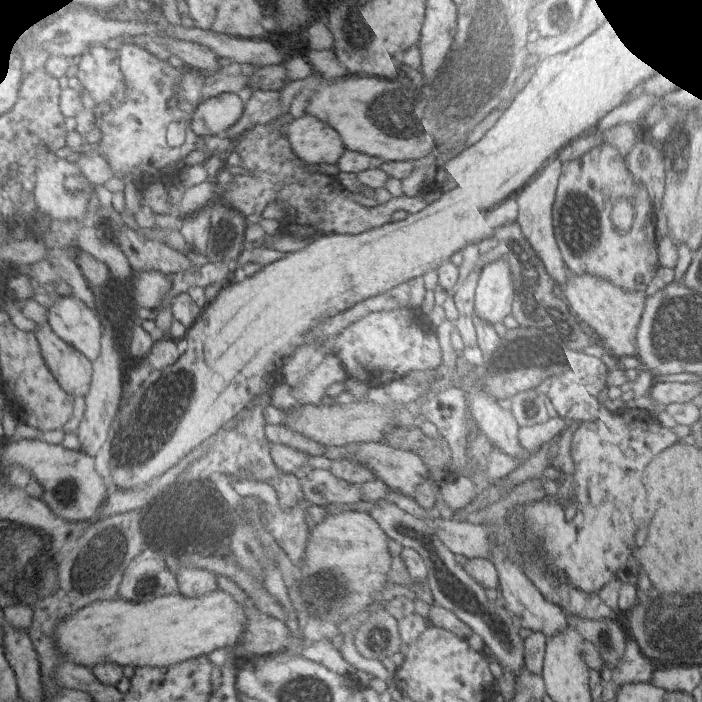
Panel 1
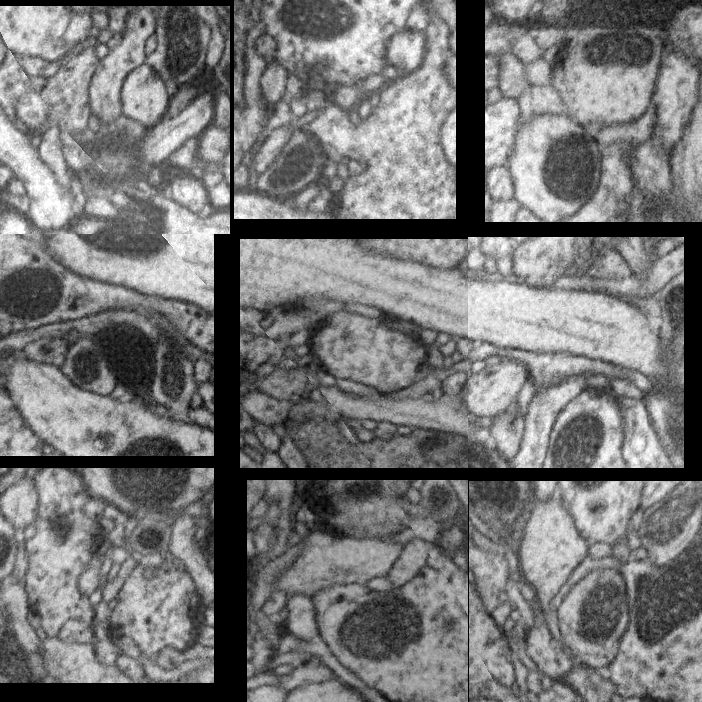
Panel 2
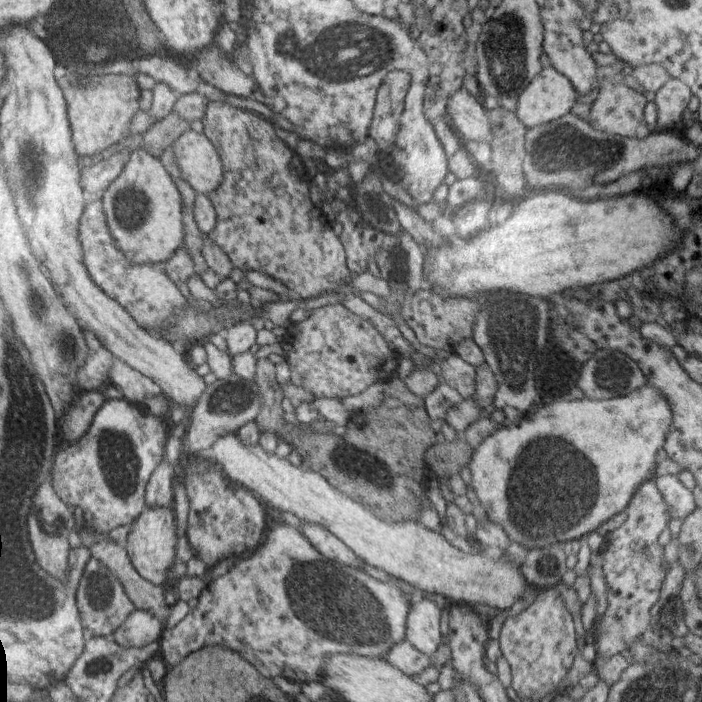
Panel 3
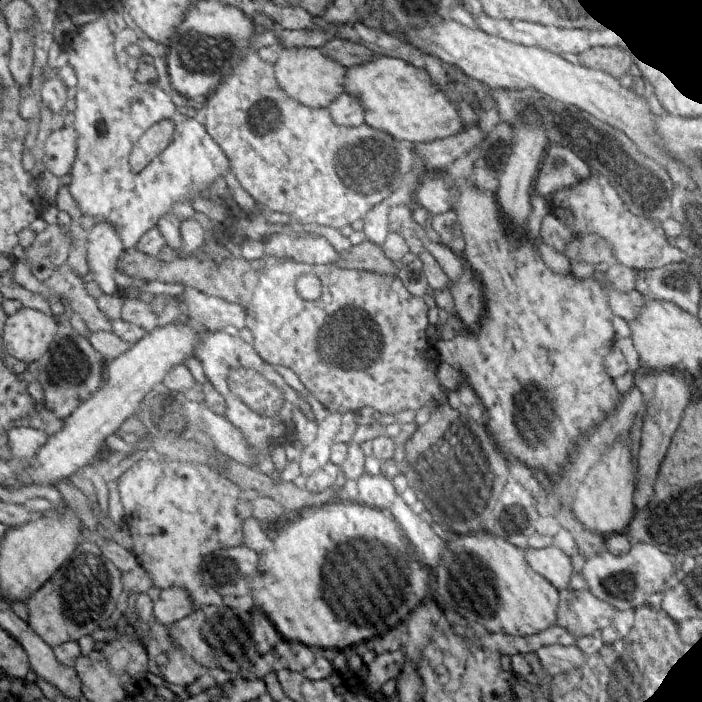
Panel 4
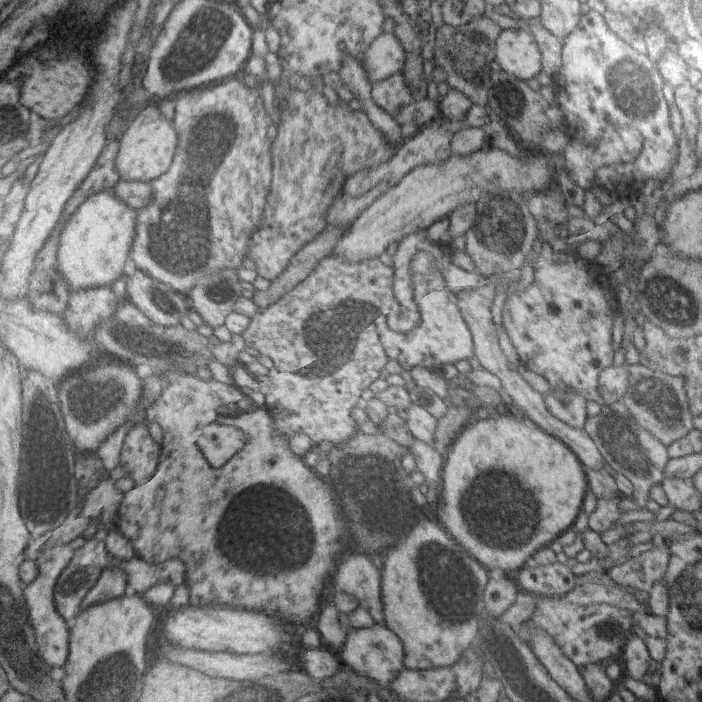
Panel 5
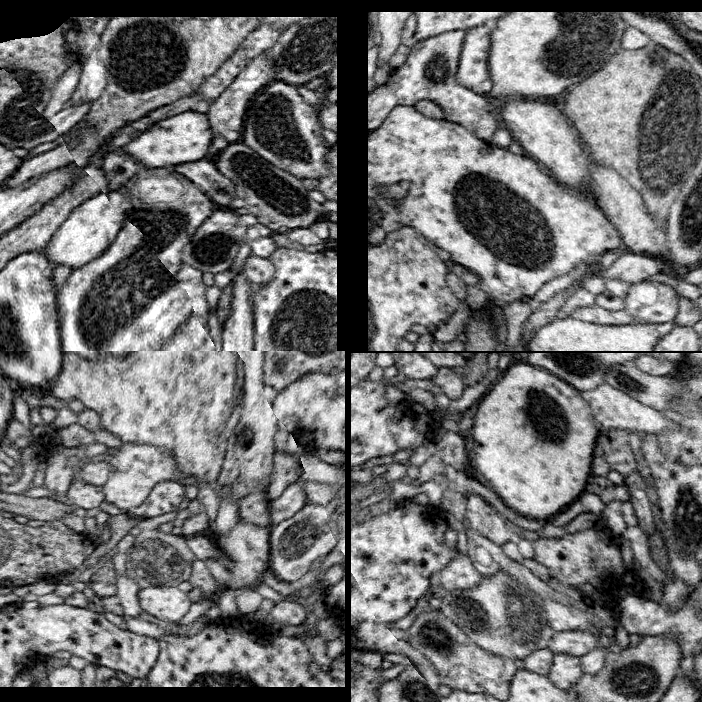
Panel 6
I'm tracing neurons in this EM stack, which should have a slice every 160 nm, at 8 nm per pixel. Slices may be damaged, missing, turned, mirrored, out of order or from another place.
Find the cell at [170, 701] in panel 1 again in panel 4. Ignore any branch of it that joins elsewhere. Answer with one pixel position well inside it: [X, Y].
[178, 513]

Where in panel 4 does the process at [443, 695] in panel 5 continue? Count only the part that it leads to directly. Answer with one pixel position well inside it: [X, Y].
[581, 613]

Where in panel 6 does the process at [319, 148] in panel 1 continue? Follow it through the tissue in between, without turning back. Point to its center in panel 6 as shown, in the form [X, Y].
[90, 229]

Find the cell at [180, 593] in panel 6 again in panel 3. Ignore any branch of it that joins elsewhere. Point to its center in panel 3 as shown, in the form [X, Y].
[548, 95]

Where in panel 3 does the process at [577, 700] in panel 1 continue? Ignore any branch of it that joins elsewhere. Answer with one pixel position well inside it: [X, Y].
[393, 699]

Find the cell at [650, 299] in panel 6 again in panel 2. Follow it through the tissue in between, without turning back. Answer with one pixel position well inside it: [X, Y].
[302, 622]

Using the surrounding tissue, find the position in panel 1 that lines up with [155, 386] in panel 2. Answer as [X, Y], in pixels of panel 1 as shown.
[249, 521]

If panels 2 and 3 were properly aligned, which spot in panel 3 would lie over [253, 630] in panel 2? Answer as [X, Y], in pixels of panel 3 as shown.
[477, 633]

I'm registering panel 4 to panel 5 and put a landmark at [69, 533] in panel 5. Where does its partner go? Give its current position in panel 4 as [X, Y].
[623, 240]

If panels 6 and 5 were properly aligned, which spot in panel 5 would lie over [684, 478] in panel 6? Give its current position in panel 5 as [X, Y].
[591, 628]

